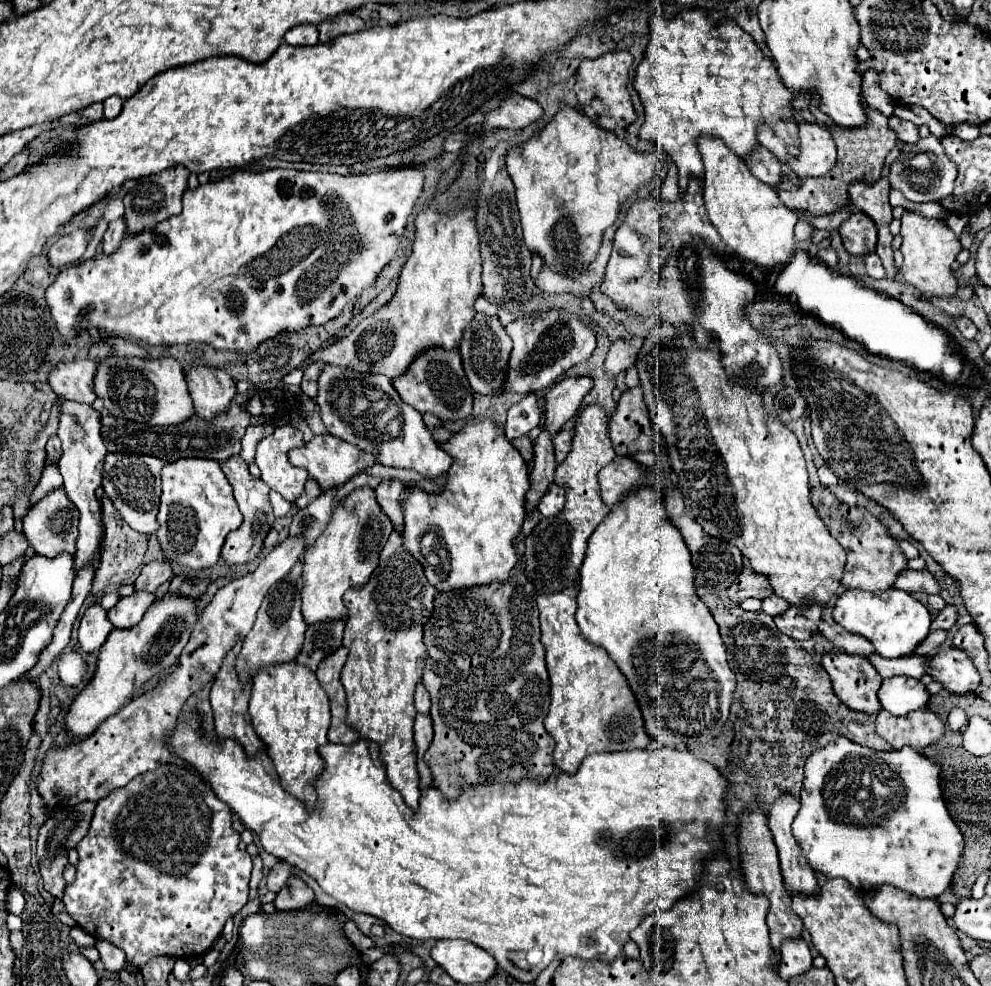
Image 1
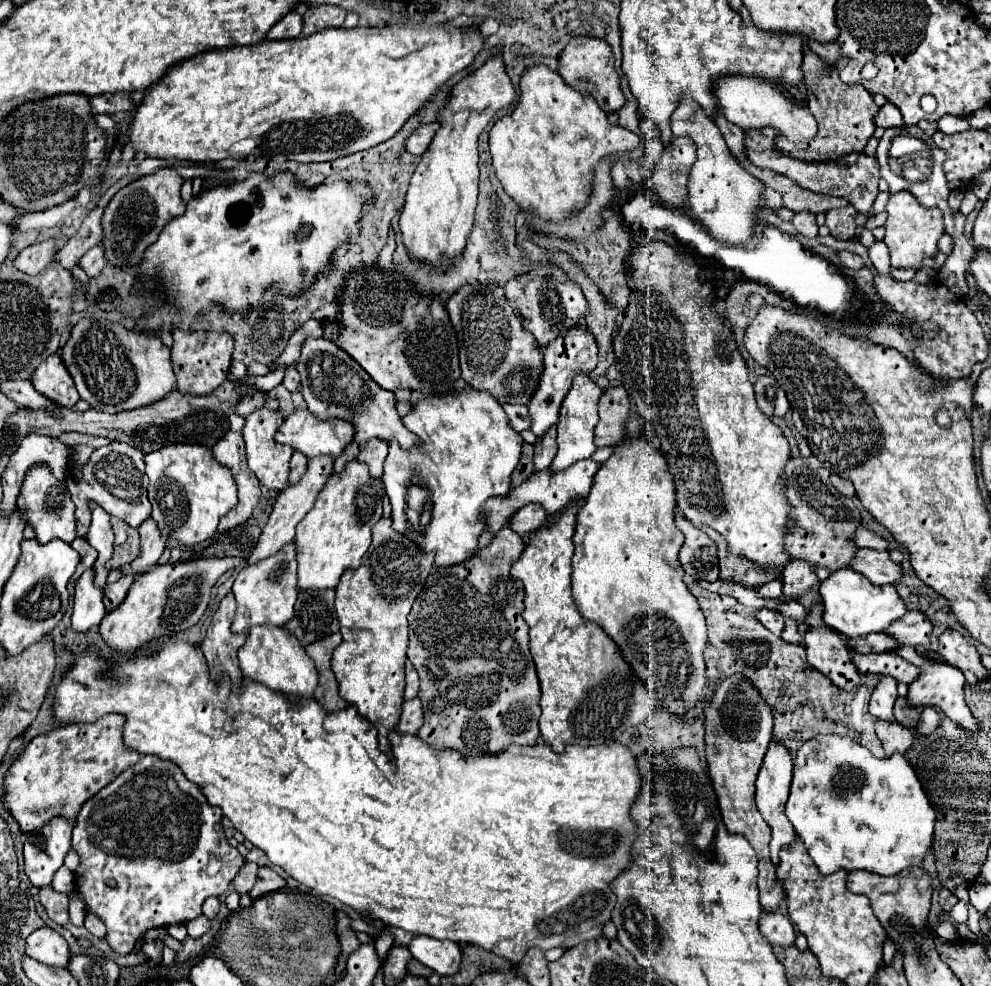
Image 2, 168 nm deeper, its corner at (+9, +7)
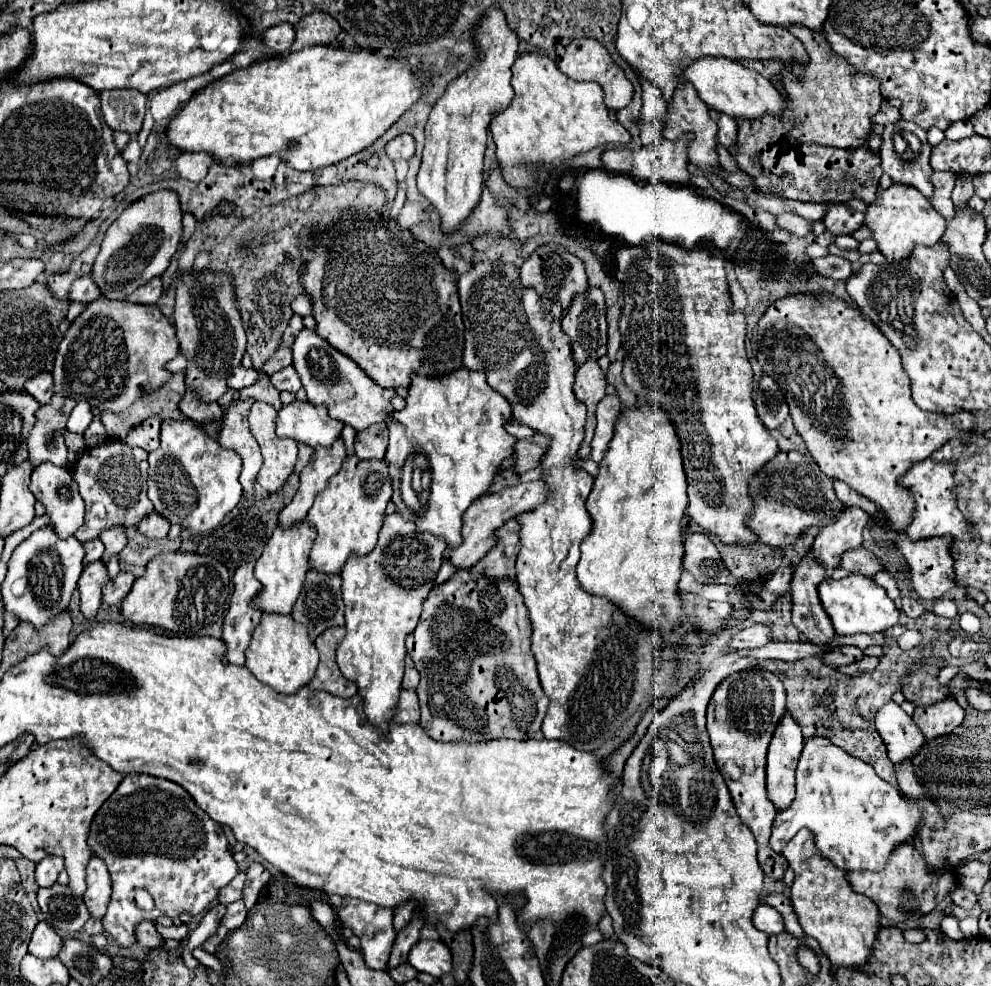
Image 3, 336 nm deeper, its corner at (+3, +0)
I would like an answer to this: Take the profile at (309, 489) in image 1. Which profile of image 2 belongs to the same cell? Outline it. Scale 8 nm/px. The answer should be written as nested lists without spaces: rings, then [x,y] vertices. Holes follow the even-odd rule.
[[[294,451],[294,455],[292,455],[292,459],[290,459],[290,483],[294,485],[294,483],[298,483],[300,481],[300,477],[304,475],[304,471],[306,471],[306,457],[304,455],[300,455],[298,451]]]

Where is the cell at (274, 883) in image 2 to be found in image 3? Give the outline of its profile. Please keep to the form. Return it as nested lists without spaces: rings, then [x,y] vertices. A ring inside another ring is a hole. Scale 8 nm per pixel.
[[[250,864],[248,866],[248,882],[246,882],[246,888],[244,888],[244,896],[242,896],[242,900],[244,900],[244,904],[248,906],[248,910],[256,904],[256,900],[258,900],[258,896],[260,896],[260,892],[272,882],[272,874],[262,866],[262,864]]]

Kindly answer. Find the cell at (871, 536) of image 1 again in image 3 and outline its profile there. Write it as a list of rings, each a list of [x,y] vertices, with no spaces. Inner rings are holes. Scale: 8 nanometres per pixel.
[[[780,452],[776,458],[772,458],[772,462],[768,462],[768,466],[764,466],[764,470],[760,470],[760,474],[752,480],[752,500],[756,500],[756,510],[752,512],[750,518],[750,528],[756,532],[756,536],[774,548],[786,548],[796,544],[796,540],[800,540],[804,536],[804,530],[812,528],[812,526],[828,526],[830,522],[838,522],[840,514],[844,512],[844,502],[836,496],[836,490],[832,486],[832,480],[820,472],[820,466],[816,466],[814,458],[808,454],[800,454],[800,452]]]

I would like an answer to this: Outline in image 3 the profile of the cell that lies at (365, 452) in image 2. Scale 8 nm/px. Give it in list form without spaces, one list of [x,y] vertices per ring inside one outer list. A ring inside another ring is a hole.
[[[380,422],[364,430],[364,434],[356,434],[356,456],[360,460],[382,460],[388,448],[388,426]]]

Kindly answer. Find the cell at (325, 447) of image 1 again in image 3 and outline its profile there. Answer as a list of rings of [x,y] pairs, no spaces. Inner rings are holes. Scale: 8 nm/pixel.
[[[292,402],[282,406],[276,418],[278,438],[292,438],[306,446],[330,448],[340,436],[346,424],[328,416],[324,406],[312,406],[310,402]]]

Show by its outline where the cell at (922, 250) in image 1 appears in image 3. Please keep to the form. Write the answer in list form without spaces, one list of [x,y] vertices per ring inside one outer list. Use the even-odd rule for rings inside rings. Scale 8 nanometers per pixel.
[[[896,186],[878,194],[876,202],[872,202],[866,210],[866,226],[872,230],[872,238],[878,242],[880,252],[888,262],[910,260],[916,246],[934,246],[944,230],[946,220],[932,208],[932,204],[910,186]]]

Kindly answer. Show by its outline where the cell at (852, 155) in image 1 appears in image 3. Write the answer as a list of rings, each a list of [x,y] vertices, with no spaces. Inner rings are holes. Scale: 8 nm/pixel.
[[[790,26],[788,30],[804,44],[810,56],[808,64],[792,64],[790,74],[784,74],[786,98],[788,106],[792,106],[792,114],[784,114],[784,122],[792,126],[790,138],[802,144],[822,144],[846,150],[868,144],[872,134],[870,116],[880,112],[884,100],[880,94],[880,82],[874,82],[872,76],[858,74],[844,58],[832,52],[822,32],[804,26]]]

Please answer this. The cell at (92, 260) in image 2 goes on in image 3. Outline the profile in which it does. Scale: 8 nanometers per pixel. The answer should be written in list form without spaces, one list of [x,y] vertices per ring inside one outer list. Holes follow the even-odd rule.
[[[92,276],[86,278],[76,278],[76,282],[70,288],[70,300],[80,300],[80,302],[92,302],[100,298],[100,288],[92,280]]]

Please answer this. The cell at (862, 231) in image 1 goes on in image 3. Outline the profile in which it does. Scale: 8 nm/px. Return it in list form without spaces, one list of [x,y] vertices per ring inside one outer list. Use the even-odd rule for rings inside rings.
[[[830,204],[824,216],[824,226],[834,236],[838,234],[854,234],[858,228],[864,226],[864,214],[856,212],[844,204]]]

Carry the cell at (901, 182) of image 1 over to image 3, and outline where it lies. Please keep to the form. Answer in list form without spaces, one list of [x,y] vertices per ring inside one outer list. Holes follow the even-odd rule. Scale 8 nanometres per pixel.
[[[900,120],[900,122],[884,128],[882,148],[880,148],[882,170],[892,178],[894,184],[912,186],[912,188],[920,190],[926,198],[934,196],[934,184],[930,182],[930,176],[934,174],[934,170],[930,166],[930,152],[932,152],[932,146],[926,140],[926,132],[920,126]],[[902,132],[912,132],[922,142],[920,156],[914,162],[902,162],[894,152],[894,134],[902,134]]]

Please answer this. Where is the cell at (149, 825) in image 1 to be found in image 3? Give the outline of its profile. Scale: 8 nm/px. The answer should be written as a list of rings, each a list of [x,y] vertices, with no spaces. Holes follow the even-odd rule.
[[[128,774],[114,794],[102,804],[90,824],[88,846],[94,856],[102,858],[108,866],[112,878],[112,898],[108,912],[102,918],[106,936],[114,938],[120,948],[132,948],[136,944],[136,926],[144,920],[154,922],[158,916],[178,918],[180,914],[200,916],[206,914],[210,904],[218,898],[220,888],[224,888],[238,872],[238,864],[232,858],[226,834],[218,822],[214,822],[194,798],[176,782],[166,778],[156,778],[150,774]],[[144,888],[154,898],[154,910],[146,912],[136,906],[134,890]]]

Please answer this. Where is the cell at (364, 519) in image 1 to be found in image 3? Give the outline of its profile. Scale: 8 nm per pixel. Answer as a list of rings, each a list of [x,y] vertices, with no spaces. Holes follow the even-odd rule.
[[[348,456],[340,472],[330,478],[328,486],[318,494],[312,510],[308,512],[308,520],[318,532],[310,552],[310,568],[322,574],[340,574],[350,556],[370,554],[378,542],[378,532],[390,496],[390,472],[384,460],[364,462],[356,456]]]

